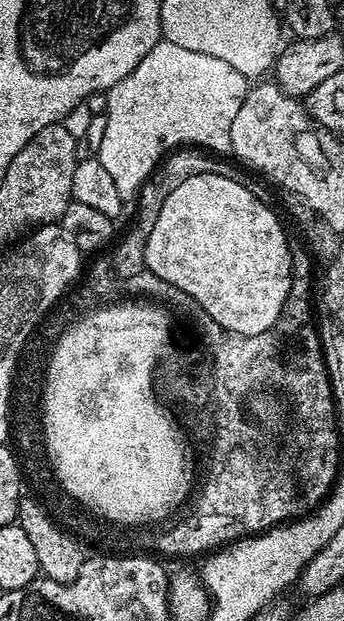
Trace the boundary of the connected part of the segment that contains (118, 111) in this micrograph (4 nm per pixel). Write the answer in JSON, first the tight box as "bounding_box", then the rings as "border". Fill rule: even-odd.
{"bounding_box":[98,41,250,205],"border":[[[167,41],[156,43],[154,49],[150,49],[142,61],[138,61],[134,73],[122,77],[118,85],[106,92],[108,116],[104,119],[104,132],[100,135],[98,158],[109,171],[125,205],[135,200],[148,176],[165,156],[177,148],[195,145],[212,153],[231,152],[230,125],[234,125],[234,117],[238,109],[242,109],[249,86],[250,81],[245,75],[219,57],[210,57],[210,53],[194,53],[194,49],[182,49],[182,45]]]}

